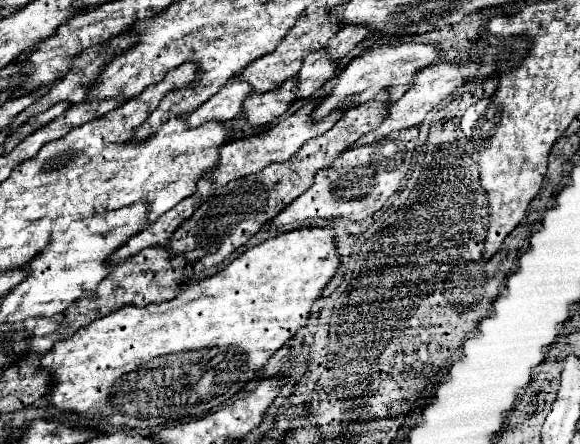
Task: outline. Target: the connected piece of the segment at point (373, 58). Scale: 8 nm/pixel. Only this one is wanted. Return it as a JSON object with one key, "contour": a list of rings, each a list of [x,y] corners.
{"contour":[[[403,43],[403,45],[379,45],[379,47],[371,47],[369,51],[361,53],[359,57],[355,57],[337,77],[337,83],[333,85],[333,89],[317,99],[317,107],[311,113],[313,121],[319,121],[331,113],[341,111],[341,103],[347,99],[353,99],[353,105],[361,105],[367,103],[369,99],[373,99],[375,95],[379,95],[381,91],[389,93],[391,103],[395,103],[413,83],[413,73],[417,73],[419,69],[427,67],[429,63],[433,63],[433,59],[437,57],[439,49],[433,45],[425,45],[425,43]]]}

